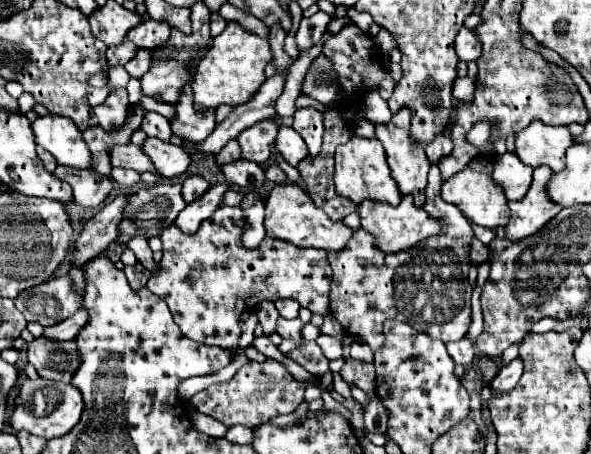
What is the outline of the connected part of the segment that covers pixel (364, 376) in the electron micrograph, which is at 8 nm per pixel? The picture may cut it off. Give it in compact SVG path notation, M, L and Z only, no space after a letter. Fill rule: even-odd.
M348 358L347 364L340 371L340 375L345 382L355 382L357 386L365 386L368 401L363 404L364 408L377 398L375 393L375 368L373 368L373 364L361 363Z

